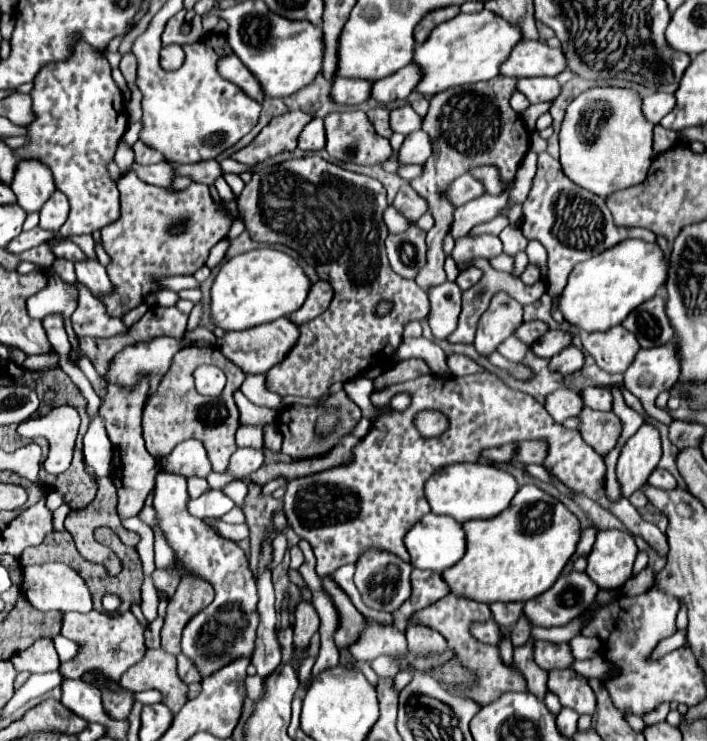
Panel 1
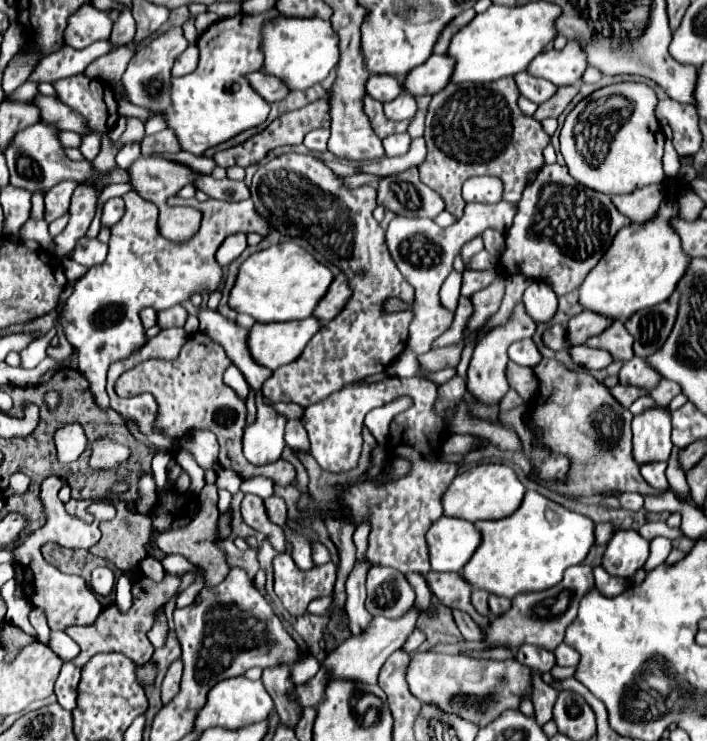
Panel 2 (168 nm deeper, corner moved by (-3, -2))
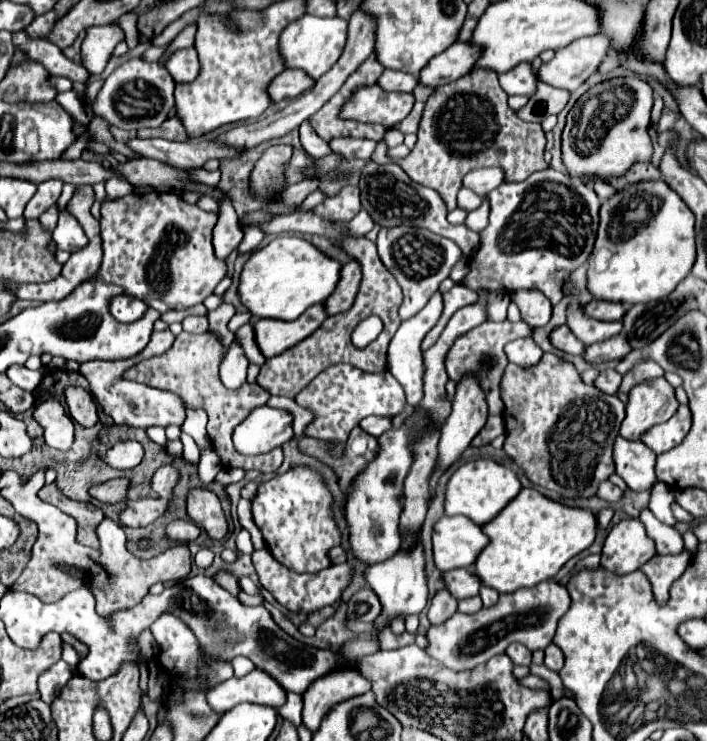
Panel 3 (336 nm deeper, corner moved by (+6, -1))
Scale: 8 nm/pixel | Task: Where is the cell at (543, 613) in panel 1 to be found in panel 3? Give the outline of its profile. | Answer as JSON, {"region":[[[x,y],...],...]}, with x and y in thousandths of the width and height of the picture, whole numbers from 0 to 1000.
{"region":[[[785,781],[768,784],[754,795],[731,795],[731,800],[706,803],[703,816],[697,819],[683,819],[680,825],[666,830],[644,827],[627,843],[612,843],[604,854],[604,881],[641,906],[658,906],[689,895],[706,881],[714,881],[723,868],[740,868],[751,879],[771,876],[782,865],[788,838],[802,827],[805,816],[808,808],[802,792],[788,787]]]}

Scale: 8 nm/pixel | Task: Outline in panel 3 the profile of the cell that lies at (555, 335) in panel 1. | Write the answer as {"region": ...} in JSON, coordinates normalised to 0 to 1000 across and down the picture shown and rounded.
{"region":[[[833,406],[825,420],[844,433],[876,433],[884,425],[884,412],[867,406]]]}

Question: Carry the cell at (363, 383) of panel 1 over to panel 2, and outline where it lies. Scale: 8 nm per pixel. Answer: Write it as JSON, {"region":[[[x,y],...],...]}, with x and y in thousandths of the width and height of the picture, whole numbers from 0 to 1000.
{"region":[[[569,534],[543,548],[530,551],[522,556],[515,565],[515,575],[526,583],[526,588],[535,594],[537,602],[549,599],[552,588],[552,571],[566,556],[573,556],[583,548],[583,538],[577,534]]]}

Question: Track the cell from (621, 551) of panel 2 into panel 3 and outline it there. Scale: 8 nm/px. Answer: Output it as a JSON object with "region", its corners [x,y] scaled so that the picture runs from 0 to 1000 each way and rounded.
{"region":[[[881,700],[861,717],[853,744],[850,765],[884,776],[901,771],[915,754],[926,749],[926,735],[915,725],[912,711],[904,700]]]}

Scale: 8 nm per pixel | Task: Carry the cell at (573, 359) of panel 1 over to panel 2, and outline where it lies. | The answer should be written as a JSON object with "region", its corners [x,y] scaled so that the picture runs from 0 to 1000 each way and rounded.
{"region":[[[809,467],[806,470],[806,480],[815,491],[823,491],[829,497],[840,497],[840,499],[851,499],[857,494],[863,494],[868,489],[866,478],[857,475],[857,472],[840,472],[840,470],[832,470],[832,467]]]}

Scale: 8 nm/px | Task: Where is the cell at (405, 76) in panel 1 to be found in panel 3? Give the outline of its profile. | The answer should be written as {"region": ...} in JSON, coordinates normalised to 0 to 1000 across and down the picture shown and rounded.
{"region":[[[641,58],[629,72],[621,72],[601,88],[601,93],[595,93],[593,112],[612,120],[638,112],[669,93],[678,72],[678,63],[666,58]]]}

